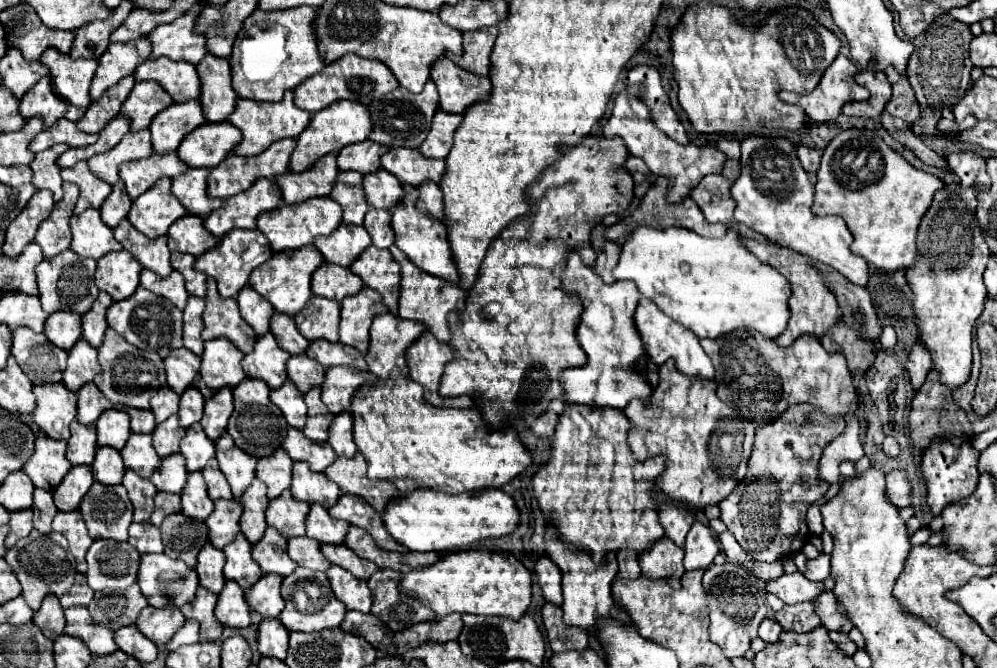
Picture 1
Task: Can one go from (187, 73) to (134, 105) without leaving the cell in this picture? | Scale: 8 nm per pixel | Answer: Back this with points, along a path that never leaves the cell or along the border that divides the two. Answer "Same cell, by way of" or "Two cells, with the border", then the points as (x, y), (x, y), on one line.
Two cells, with the border (136, 82), (155, 81), (156, 83), (158, 83), (158, 85), (162, 86), (162, 89), (165, 89), (170, 94), (170, 97), (173, 97), (174, 103)

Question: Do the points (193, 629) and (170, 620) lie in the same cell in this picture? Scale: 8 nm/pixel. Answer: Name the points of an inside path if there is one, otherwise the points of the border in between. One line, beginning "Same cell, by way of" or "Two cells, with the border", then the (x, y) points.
Two cells, with the border (159, 648), (171, 640), (173, 634), (185, 624), (186, 619)

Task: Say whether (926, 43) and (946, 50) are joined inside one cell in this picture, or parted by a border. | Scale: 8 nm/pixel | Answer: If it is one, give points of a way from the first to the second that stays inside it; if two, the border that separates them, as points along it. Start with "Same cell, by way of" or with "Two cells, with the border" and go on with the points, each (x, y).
Same cell, by way of (938, 42)

